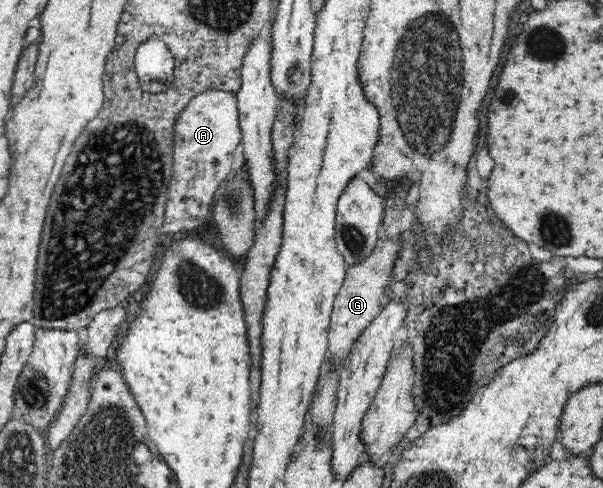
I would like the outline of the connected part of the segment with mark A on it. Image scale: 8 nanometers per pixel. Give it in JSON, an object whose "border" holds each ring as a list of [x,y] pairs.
{"border":[[[222,90],[199,93],[179,114],[173,144],[173,176],[170,180],[164,222],[160,232],[173,235],[197,229],[211,215],[213,200],[221,183],[227,180],[235,162],[235,148],[242,132],[236,95]]]}

